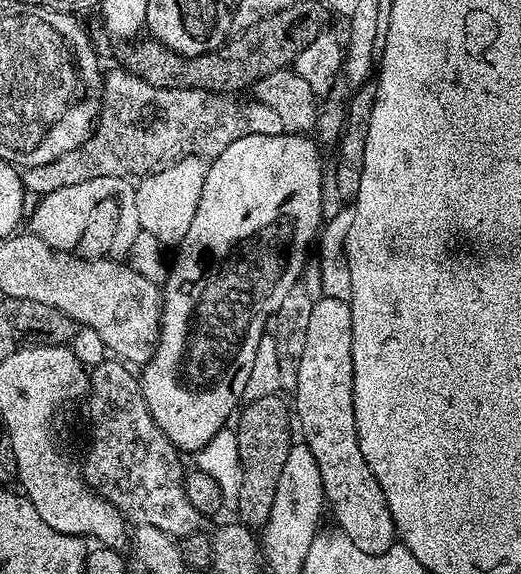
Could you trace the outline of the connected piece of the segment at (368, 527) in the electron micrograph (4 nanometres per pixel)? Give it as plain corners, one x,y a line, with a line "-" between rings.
324,296
314,301
306,344
296,366
295,418
301,421
299,434
305,437
302,438
303,445
311,448
311,456
315,456
315,464
319,464
325,501
328,509
333,509
336,529
349,538
354,551
385,556
394,549
397,529
391,520
387,500
383,500
383,488
379,488
379,480
371,476
371,468
367,468
367,460
363,460
363,452
359,452
359,436
355,432
351,308
348,301

